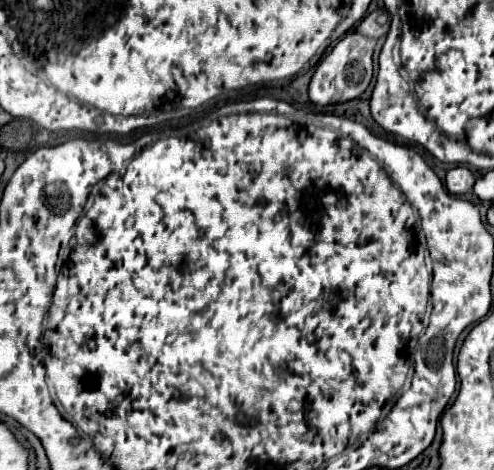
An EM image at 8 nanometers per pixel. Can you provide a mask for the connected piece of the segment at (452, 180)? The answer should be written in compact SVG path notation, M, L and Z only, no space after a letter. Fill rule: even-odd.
M453 167L453 169L447 171L445 183L447 183L449 193L463 195L463 193L467 193L467 191L473 189L475 177L473 177L473 173L467 167Z

